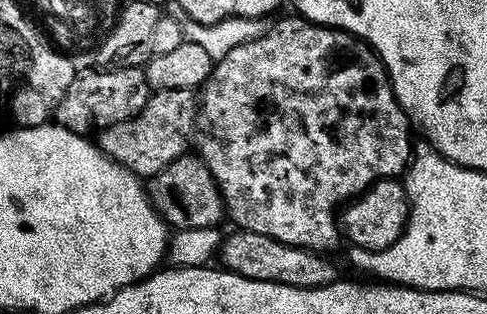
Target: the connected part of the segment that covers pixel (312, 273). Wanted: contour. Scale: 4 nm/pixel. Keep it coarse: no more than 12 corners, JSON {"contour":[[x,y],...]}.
{"contour":[[234,230],[216,256],[256,282],[319,288],[340,276],[329,255]]}

